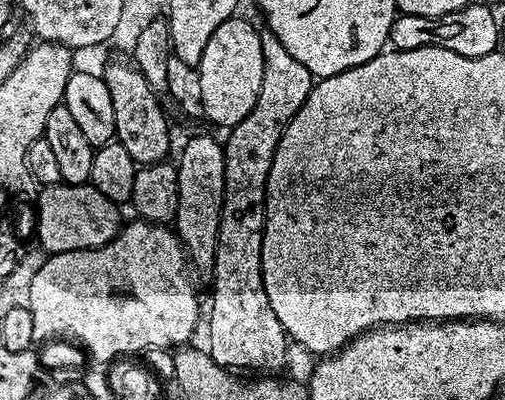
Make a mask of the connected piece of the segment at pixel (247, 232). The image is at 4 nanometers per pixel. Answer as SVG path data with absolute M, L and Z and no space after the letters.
M263 25L259 27L259 36L263 42L263 76L261 77L261 91L257 93L257 105L253 105L253 109L244 119L230 128L226 132L227 139L223 143L223 152L225 153L225 193L223 194L223 208L221 209L221 225L219 226L219 240L217 241L217 249L213 253L215 264L212 265L213 273L213 295L211 297L211 311L209 317L205 319L205 327L207 323L207 343L206 350L210 351L213 361L217 365L226 367L228 371L236 373L279 373L284 370L286 365L286 351L289 344L287 338L287 330L281 325L281 321L277 321L277 315L273 312L273 307L269 303L269 297L264 287L263 277L263 226L267 224L267 182L269 181L269 169L273 165L273 157L277 153L277 145L281 141L281 137L285 133L285 129L289 125L289 121L293 121L293 117L297 117L297 113L301 109L301 105L305 105L305 101L309 97L313 86L313 76L309 69L305 69L305 65L301 65L301 61L297 61L297 57L293 57L293 53L289 53L289 49L285 49L285 45L281 45L281 41L272 33L272 31Z

